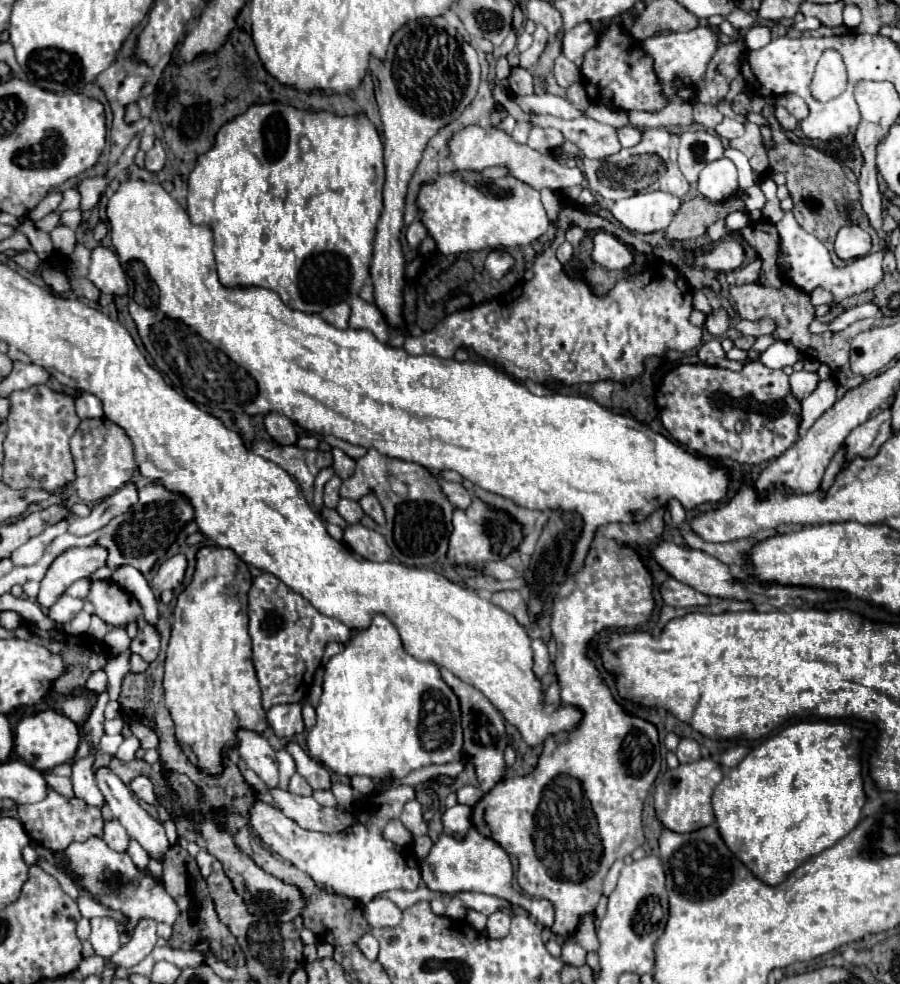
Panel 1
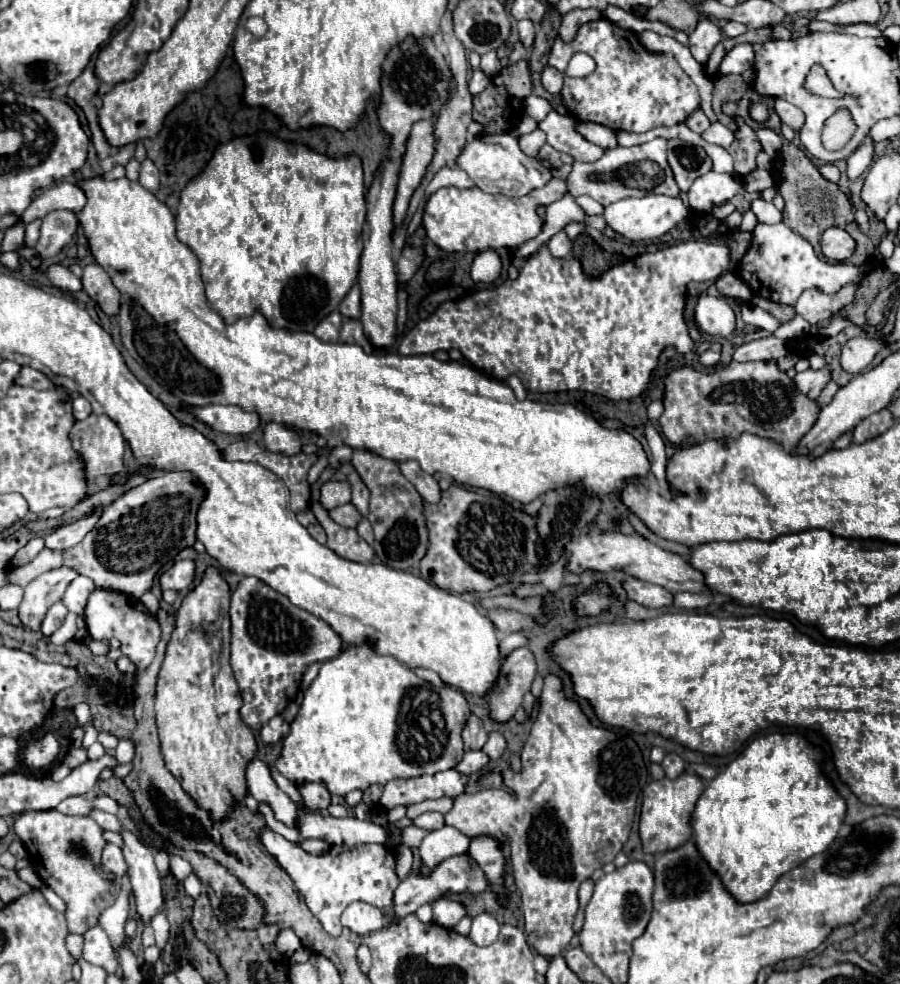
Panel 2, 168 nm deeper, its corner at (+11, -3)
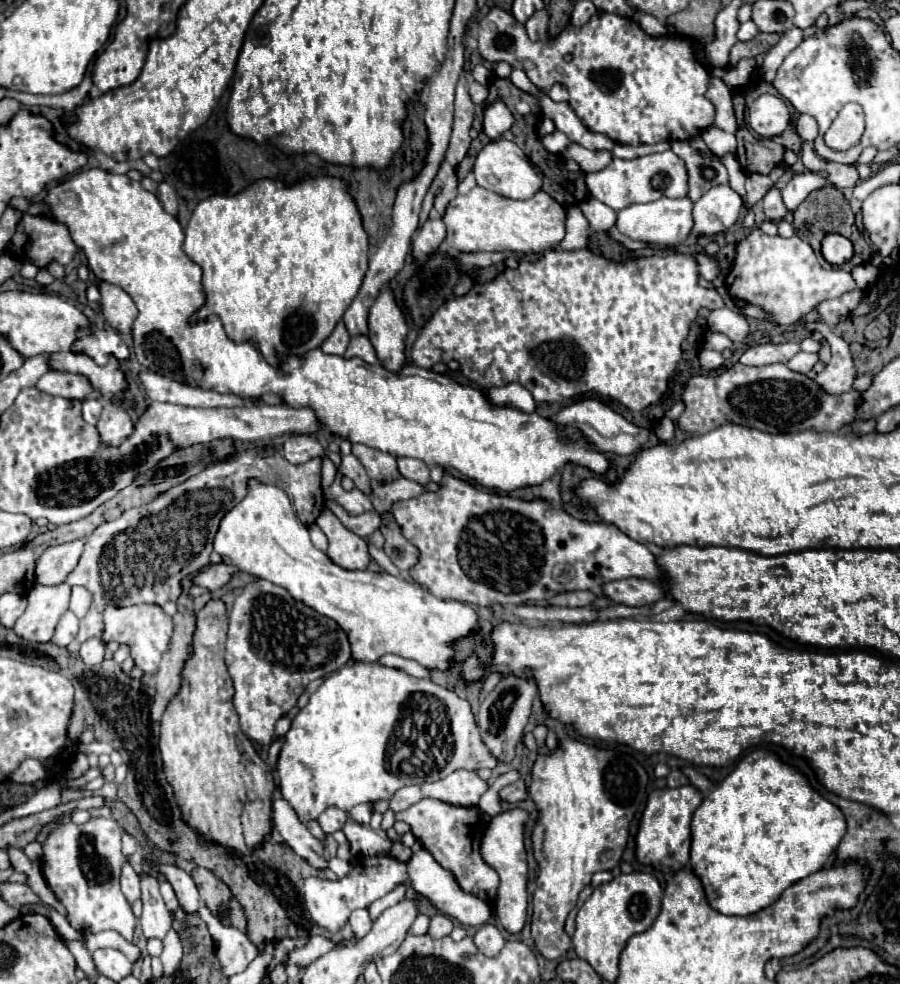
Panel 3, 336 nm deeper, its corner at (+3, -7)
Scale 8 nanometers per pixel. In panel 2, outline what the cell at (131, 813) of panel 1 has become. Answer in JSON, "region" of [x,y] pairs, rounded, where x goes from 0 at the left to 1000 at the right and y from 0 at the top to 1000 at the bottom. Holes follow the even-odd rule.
{"region":[[[134,842],[137,851],[137,869],[143,879],[146,901],[152,918],[152,928],[159,936],[166,936],[172,928],[179,926],[181,908],[179,908],[179,893],[170,875],[168,863],[157,857],[157,853],[143,845]]]}

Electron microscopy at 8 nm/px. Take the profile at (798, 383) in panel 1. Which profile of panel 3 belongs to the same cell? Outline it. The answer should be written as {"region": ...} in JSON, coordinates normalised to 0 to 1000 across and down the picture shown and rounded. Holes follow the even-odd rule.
{"region":[[[917,330],[917,342],[919,342],[919,349],[923,353],[928,353],[928,359],[923,363],[923,367],[919,369],[917,377],[912,377],[908,381],[908,389],[923,401],[934,401],[939,397],[943,397],[948,393],[948,387],[952,383],[952,373],[948,369],[948,363],[946,363],[946,357],[943,357],[943,351],[930,342],[923,332]]]}

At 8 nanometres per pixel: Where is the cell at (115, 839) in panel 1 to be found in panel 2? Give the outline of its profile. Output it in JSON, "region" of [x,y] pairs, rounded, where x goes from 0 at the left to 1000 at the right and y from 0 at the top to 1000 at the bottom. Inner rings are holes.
{"region":[[[119,857],[119,859],[117,859],[112,877],[114,877],[114,881],[117,881],[119,885],[126,885],[126,887],[130,889],[130,893],[141,887],[141,877],[139,877],[139,873],[137,873],[137,865],[134,865],[134,861],[130,861],[130,859],[126,859],[126,857]]]}

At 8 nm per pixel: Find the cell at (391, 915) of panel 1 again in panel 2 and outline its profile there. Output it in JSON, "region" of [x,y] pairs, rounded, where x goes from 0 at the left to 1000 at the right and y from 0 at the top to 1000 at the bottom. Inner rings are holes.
{"region":[[[397,916],[397,918],[390,918],[381,926],[379,938],[381,938],[381,942],[388,942],[390,946],[394,946],[397,950],[403,952],[414,946],[421,946],[428,940],[428,930],[423,924],[412,922],[410,918]]]}

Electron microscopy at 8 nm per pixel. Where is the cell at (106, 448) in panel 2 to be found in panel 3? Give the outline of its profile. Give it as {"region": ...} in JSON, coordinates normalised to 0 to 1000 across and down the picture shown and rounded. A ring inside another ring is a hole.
{"region":[[[117,408],[108,436],[117,452],[132,452],[148,440],[148,428],[132,408]]]}

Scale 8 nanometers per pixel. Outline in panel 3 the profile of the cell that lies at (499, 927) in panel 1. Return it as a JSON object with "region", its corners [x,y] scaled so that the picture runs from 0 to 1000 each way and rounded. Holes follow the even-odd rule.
{"region":[[[548,938],[534,940],[532,946],[528,948],[526,956],[528,956],[530,964],[532,964],[537,971],[541,971],[541,973],[550,973],[550,971],[559,964],[559,960],[561,960],[561,954],[559,954],[557,946],[554,946]]]}

